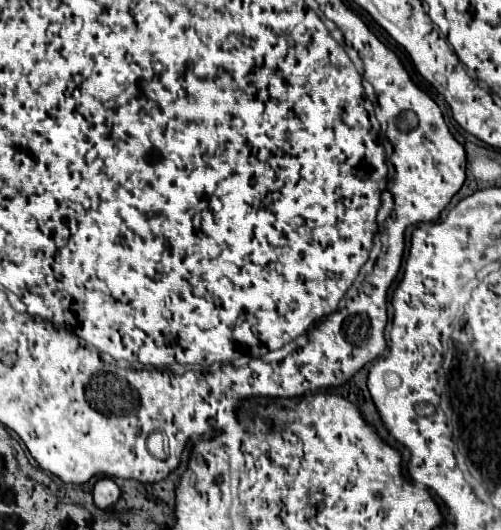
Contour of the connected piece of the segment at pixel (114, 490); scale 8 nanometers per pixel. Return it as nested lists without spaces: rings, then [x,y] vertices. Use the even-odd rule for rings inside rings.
[[[109,477],[99,479],[99,481],[95,483],[95,487],[93,487],[93,499],[95,499],[95,505],[101,507],[101,509],[107,509],[109,505],[113,505],[113,503],[119,499],[119,495],[121,495],[119,487],[117,487],[115,481],[109,479]]]

